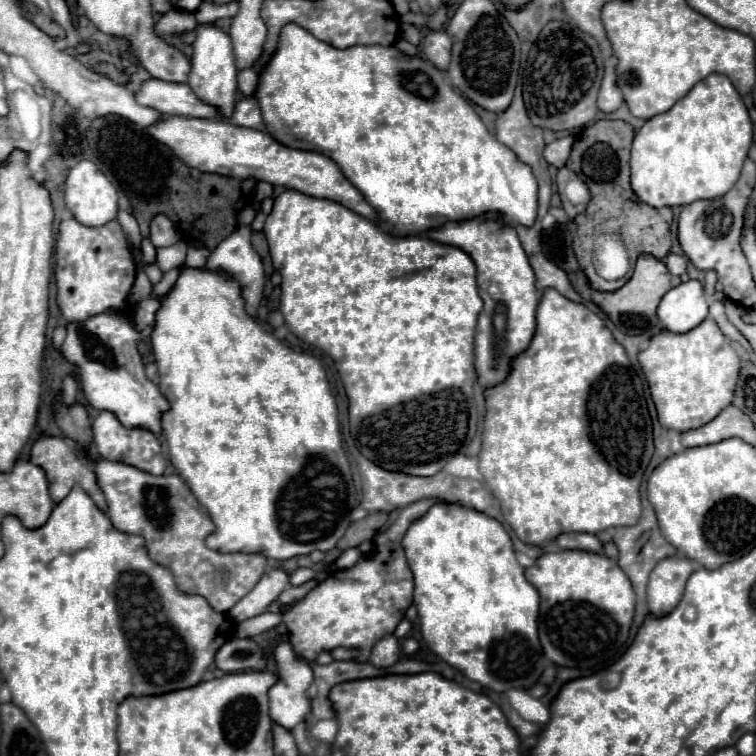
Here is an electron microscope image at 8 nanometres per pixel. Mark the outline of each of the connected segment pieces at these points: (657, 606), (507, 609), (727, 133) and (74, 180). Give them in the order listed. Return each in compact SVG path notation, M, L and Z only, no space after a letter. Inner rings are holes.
M682 555L666 557L652 569L648 581L648 607L652 617L664 617L680 603L690 575L692 561Z
M434 505L422 519L410 525L402 545L414 573L414 605L418 609L422 637L430 651L460 669L470 681L496 693L536 685L546 667L538 639L540 597L514 559L512 539L504 527L496 519L462 505Z
M712 73L694 89L682 97L670 111L648 119L642 129L636 133L632 143L632 189L634 193L652 207L674 207L688 205L698 199L716 199L728 193L740 177L742 163L748 157L748 149L752 145L754 129L748 115L748 109L734 89L732 81L726 75Z
M86 159L80 161L74 169L70 169L68 179L64 183L64 199L66 199L66 207L72 211L74 219L88 227L102 227L102 225L106 225L106 221L116 219L116 213L118 213L116 187L96 167L96 163L86 161Z

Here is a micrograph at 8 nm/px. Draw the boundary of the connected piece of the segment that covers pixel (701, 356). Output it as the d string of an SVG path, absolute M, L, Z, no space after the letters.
M712 317L704 319L688 333L678 335L672 331L662 331L654 335L648 349L638 355L638 361L646 375L660 425L666 429L680 433L698 429L712 421L734 399L740 357Z

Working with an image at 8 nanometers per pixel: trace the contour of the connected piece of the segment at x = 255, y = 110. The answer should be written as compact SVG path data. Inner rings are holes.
M256 95L238 99L236 105L234 105L234 113L226 121L230 121L232 125L252 127L252 129L260 129L260 131L266 129L264 121L262 121L262 111L260 111L260 105L258 105Z

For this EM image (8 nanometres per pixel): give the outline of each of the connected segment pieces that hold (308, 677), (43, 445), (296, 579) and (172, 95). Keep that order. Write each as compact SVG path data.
M284 637L276 649L274 649L274 659L276 659L276 665L278 665L278 677L280 681L270 689L270 717L272 717L272 723L274 725L280 725L284 729L294 729L298 723L306 721L308 715L310 715L310 699L306 697L306 691L308 687L312 685L314 681L314 675L312 675L312 667L306 663L306 661L300 661L296 657L296 653L292 651L292 645L288 643L288 637Z
M42 437L34 443L32 447L32 453L30 453L30 461L38 467L44 469L46 473L46 479L48 479L48 489L50 489L50 497L54 503L60 503L72 487L82 487L90 497L92 501L98 505L98 509L106 511L106 499L102 495L102 491L98 489L98 483L96 483L96 477L94 477L94 471L90 469L90 465L78 457L78 453L68 445L66 439L62 437Z
M302 567L302 569L298 569L298 571L292 573L290 583L292 583L292 585L304 585L304 583L308 583L308 581L312 581L312 579L314 579L314 571Z
M148 79L142 85L140 93L136 93L136 101L140 105L154 107L164 115L200 117L200 119L218 117L218 109L198 99L186 83L168 83L160 79Z

